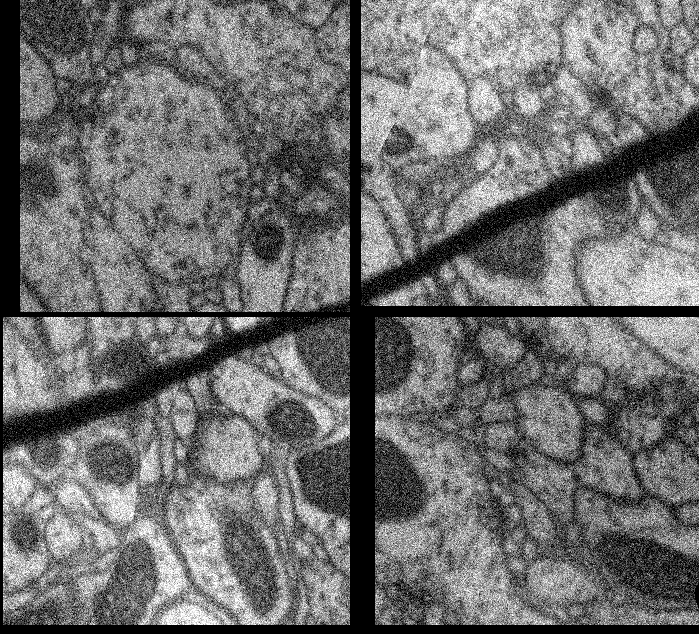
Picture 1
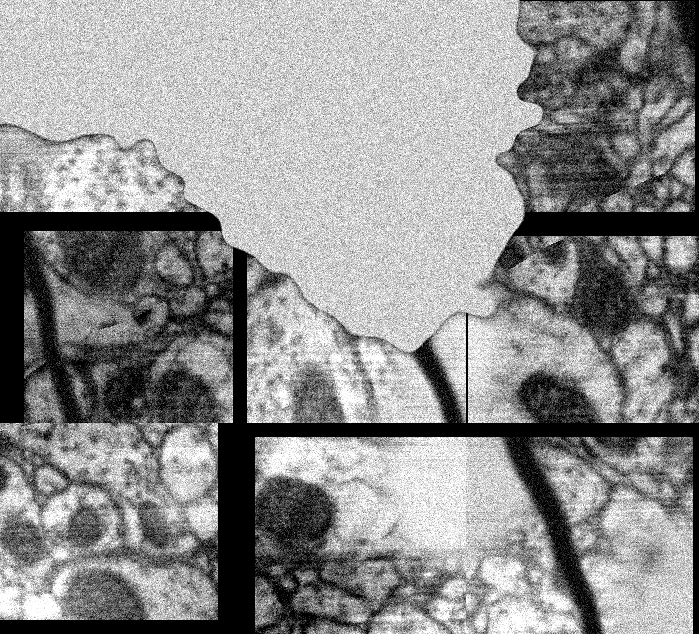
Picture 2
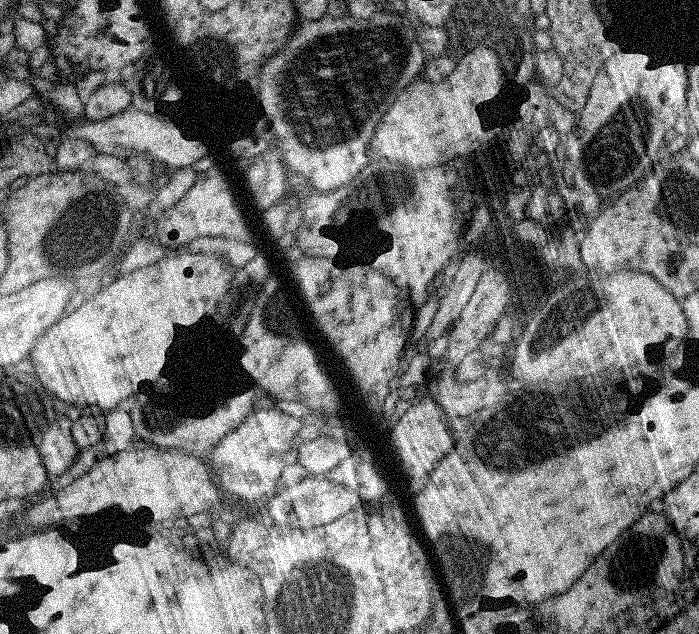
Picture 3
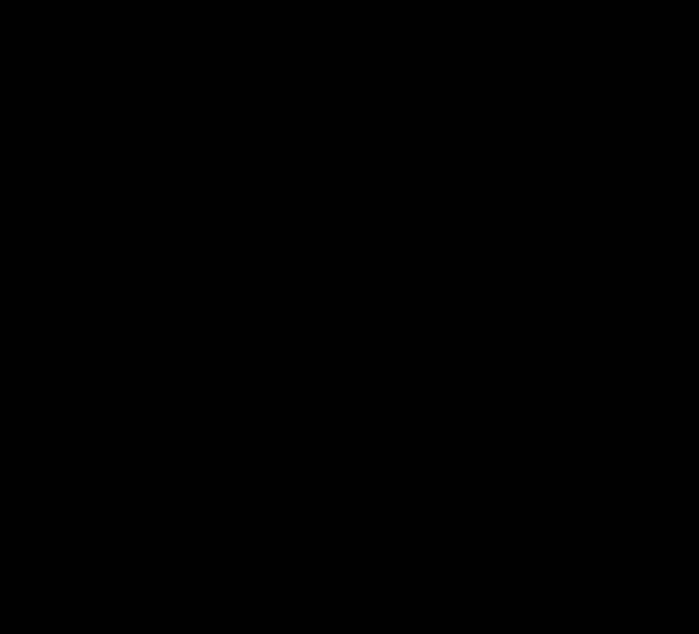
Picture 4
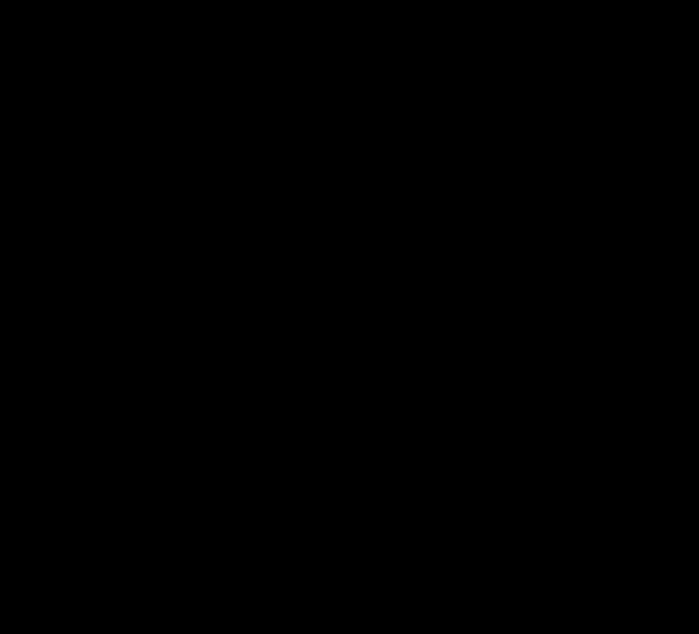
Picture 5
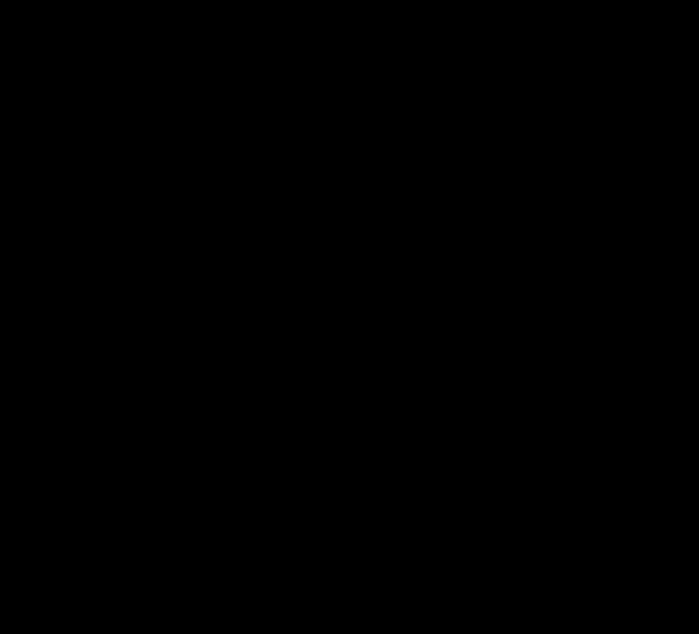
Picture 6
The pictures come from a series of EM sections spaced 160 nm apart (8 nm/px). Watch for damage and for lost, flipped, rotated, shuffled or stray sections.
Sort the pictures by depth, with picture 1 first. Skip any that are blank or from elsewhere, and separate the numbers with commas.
1, 2, 3

